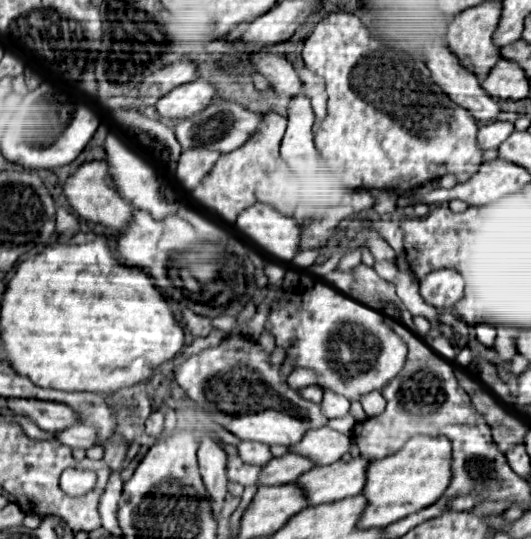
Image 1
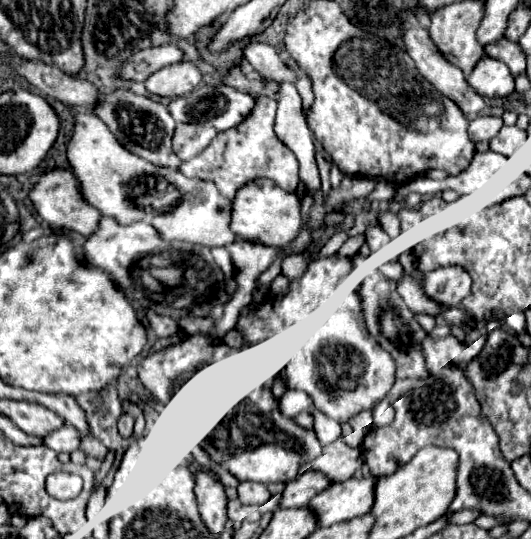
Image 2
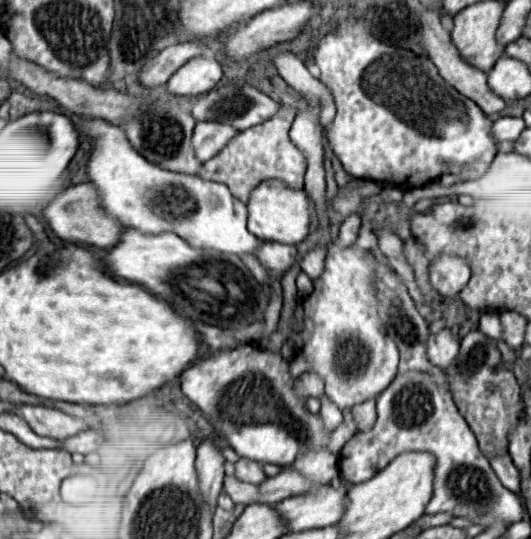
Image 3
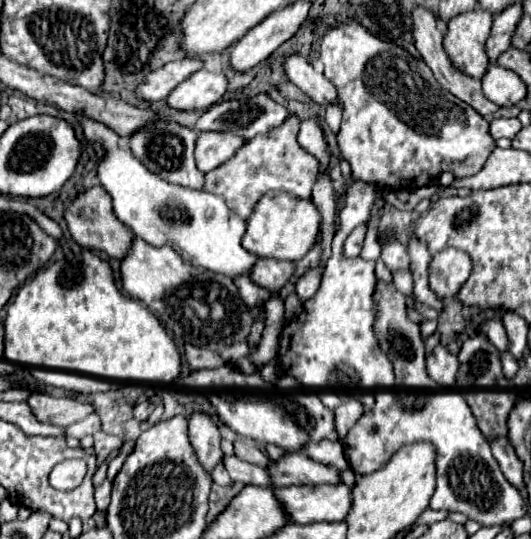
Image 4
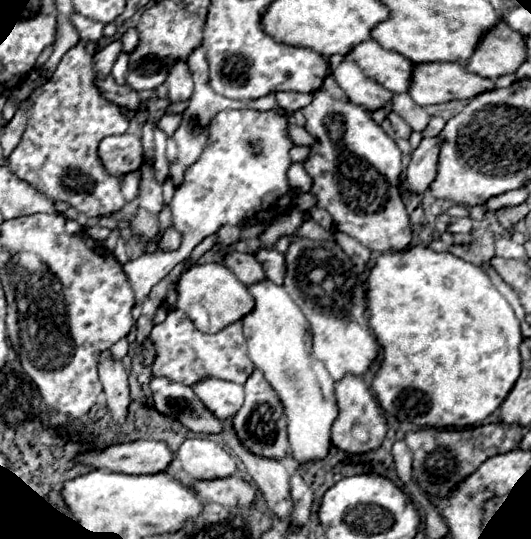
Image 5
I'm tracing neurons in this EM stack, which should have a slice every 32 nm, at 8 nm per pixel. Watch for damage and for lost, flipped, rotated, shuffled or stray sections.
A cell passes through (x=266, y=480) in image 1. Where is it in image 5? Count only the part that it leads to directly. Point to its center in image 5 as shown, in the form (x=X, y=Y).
(x=361, y=88)

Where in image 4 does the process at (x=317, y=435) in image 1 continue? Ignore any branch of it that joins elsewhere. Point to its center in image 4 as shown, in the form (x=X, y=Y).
(x=334, y=455)

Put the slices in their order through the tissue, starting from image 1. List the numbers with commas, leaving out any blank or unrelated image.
1, 2, 3, 4, 5

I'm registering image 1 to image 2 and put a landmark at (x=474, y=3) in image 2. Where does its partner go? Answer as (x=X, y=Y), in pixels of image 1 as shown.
(x=489, y=6)

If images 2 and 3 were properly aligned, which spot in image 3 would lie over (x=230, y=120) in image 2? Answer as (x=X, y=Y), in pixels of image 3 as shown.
(x=248, y=121)

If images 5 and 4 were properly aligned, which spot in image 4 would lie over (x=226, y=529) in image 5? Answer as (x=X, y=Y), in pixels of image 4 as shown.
(x=134, y=55)

